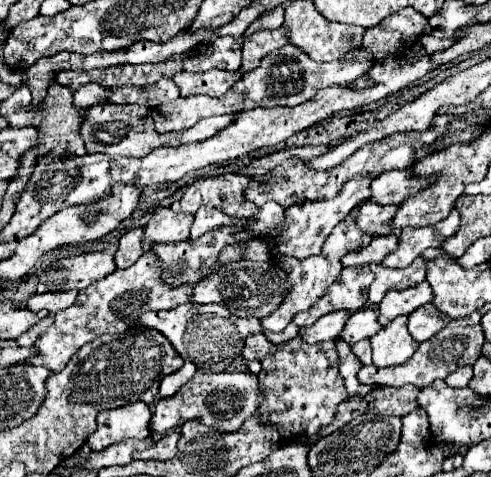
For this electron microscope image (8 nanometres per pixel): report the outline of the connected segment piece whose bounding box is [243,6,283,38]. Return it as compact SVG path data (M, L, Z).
M277 6L275 10L263 14L259 20L255 20L255 22L247 28L247 32L245 32L243 38L251 36L253 32L259 32L259 30L275 30L275 28L279 28L281 24L283 24L283 8Z

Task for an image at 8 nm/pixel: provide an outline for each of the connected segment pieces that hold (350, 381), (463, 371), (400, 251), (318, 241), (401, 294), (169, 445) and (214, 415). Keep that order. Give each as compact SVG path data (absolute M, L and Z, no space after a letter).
M337 340L337 352L339 352L339 372L341 372L343 380L345 380L345 386L347 386L347 390L349 390L351 396L353 396L353 394L365 396L367 392L371 392L373 388L377 388L377 386L363 386L363 384L359 384L357 372L359 372L359 368L361 368L363 364L361 364L359 358L351 352L351 346L349 346L349 344Z
M465 366L465 368L459 368L457 372L449 374L445 382L447 382L449 386L453 386L453 388L465 388L465 386L469 384L471 376L473 376L473 368L471 368L471 366Z
M451 210L449 218L441 220L433 226L423 228L403 228L399 232L399 248L383 258L383 266L387 268L407 268L423 250L435 246L439 248L441 242L453 236L459 228L459 212Z
M357 176L355 180L349 180L347 184L343 184L343 188L339 190L339 196L335 196L333 200L303 200L303 204L293 204L293 206L289 206L289 208L285 210L285 224L267 234L267 236L273 236L273 240L269 240L269 242L275 242L275 244L271 244L271 254L273 254L275 258L277 258L277 256L283 256L283 254L289 254L289 256L299 258L299 260L303 260L303 258L307 258L307 256L319 254L321 248L323 248L323 244L325 244L325 240L327 240L327 236L333 232L333 228L335 228L339 222L343 222L345 216L347 216L357 204L361 204L361 202L365 202L365 200L371 198L371 180L373 180L373 178L375 178L375 176Z
M421 282L421 284L405 288L405 290L391 290L379 304L377 320L381 326L387 326L399 314L407 316L413 310L417 310L421 304L427 304L431 300L433 300L433 290L427 282Z
M169 432L163 438L159 438L151 448L143 450L143 452L135 452L135 460L171 460L177 452L177 440L179 434L177 432Z
M197 372L187 384L183 384L171 398L163 398L155 406L149 428L165 434L167 430L183 426L187 420L201 420L221 432L235 432L249 416L253 416L263 400L259 380L249 372Z

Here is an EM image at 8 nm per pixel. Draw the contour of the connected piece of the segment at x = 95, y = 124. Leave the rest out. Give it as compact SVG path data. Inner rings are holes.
M105 102L99 106L91 106L85 110L83 116L83 126L79 128L81 138L85 142L87 154L109 154L109 156L135 156L135 158L143 158L147 156L151 150L155 148L163 148L163 146L181 146L181 144L189 144L189 142L199 142L199 140L207 140L211 138L215 132L223 130L223 126L231 124L231 120L235 116L225 114L225 116L211 116L205 118L201 122L197 122L193 128L189 130L181 130L181 132L169 132L169 134L157 134L153 128L153 118L151 118L151 110L147 106L137 106L137 104L113 104L113 102Z

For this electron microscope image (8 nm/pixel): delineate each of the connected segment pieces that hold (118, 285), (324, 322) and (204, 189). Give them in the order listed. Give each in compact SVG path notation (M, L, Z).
M147 252L133 266L117 268L115 272L111 272L111 276L105 276L103 280L99 280L99 284L91 284L91 288L85 288L83 292L79 292L79 298L75 300L73 306L57 312L55 322L35 342L37 354L29 356L27 364L45 366L51 372L61 372L65 364L69 362L69 358L83 344L95 340L101 334L125 332L147 310L167 310L167 308L175 308L179 304L191 302L191 294L193 294L191 290L193 286L173 288L163 284L159 260L151 252Z
M343 310L331 312L331 314L327 314L327 316L321 316L319 322L315 322L315 324L311 324L311 326L307 326L307 328L299 328L299 336L301 336L307 344L317 344L317 342L325 342L325 340L335 340L335 338L341 334L341 330L343 330L347 318L349 318L349 312L343 312Z
M223 174L213 178L199 178L185 188L181 210L193 214L201 204L209 204L233 218L251 218L259 208L243 198L249 178L243 174Z

